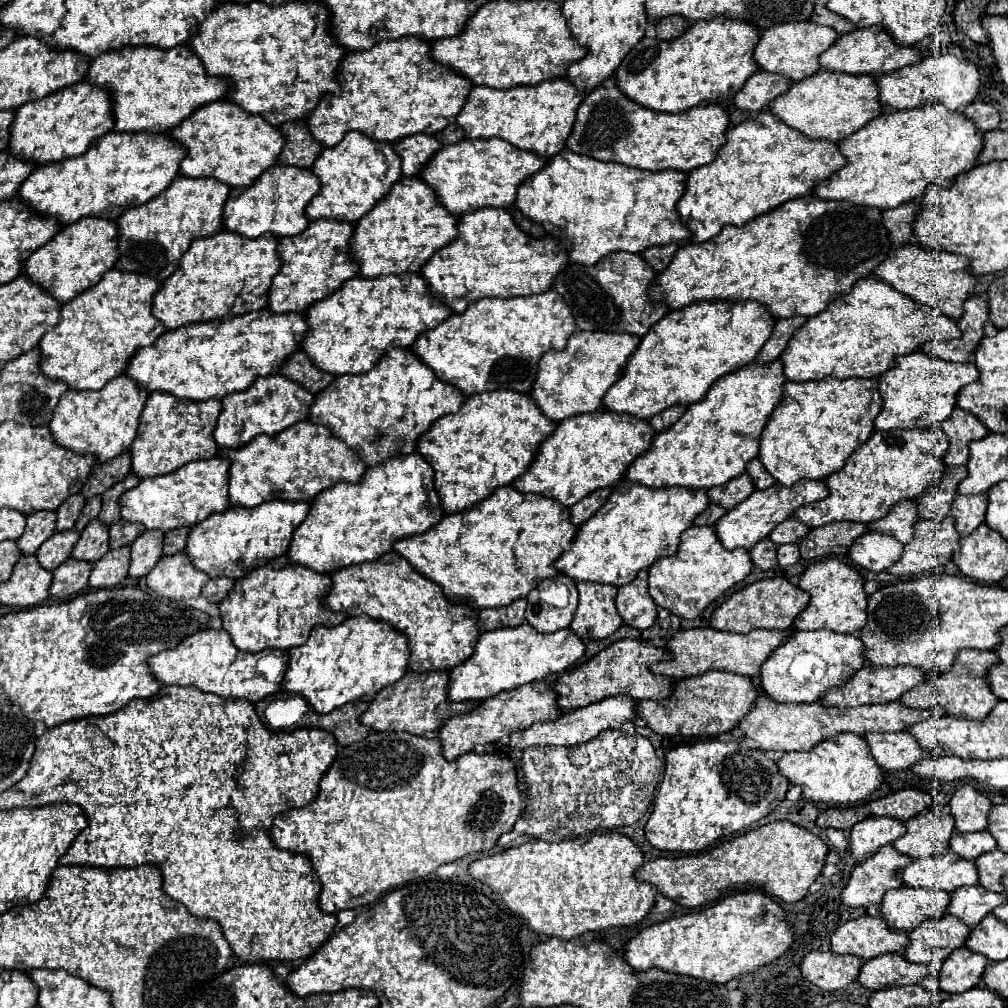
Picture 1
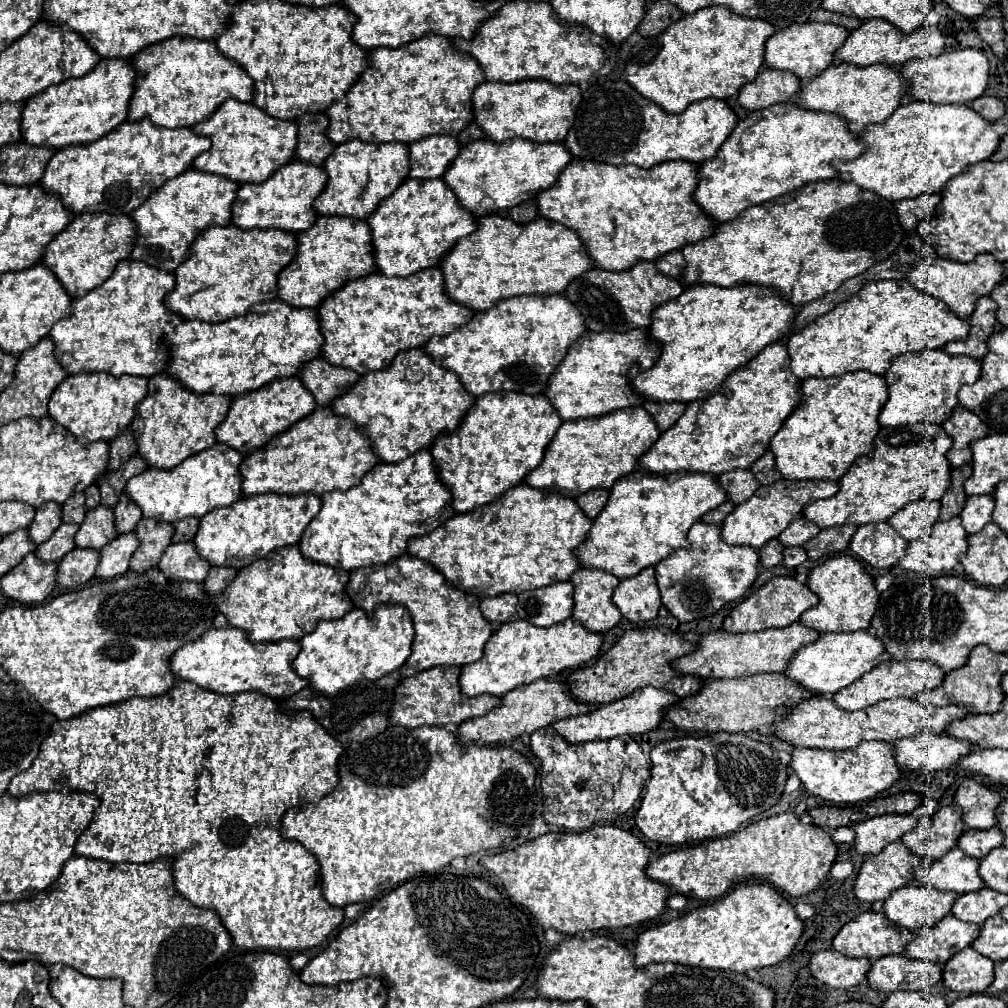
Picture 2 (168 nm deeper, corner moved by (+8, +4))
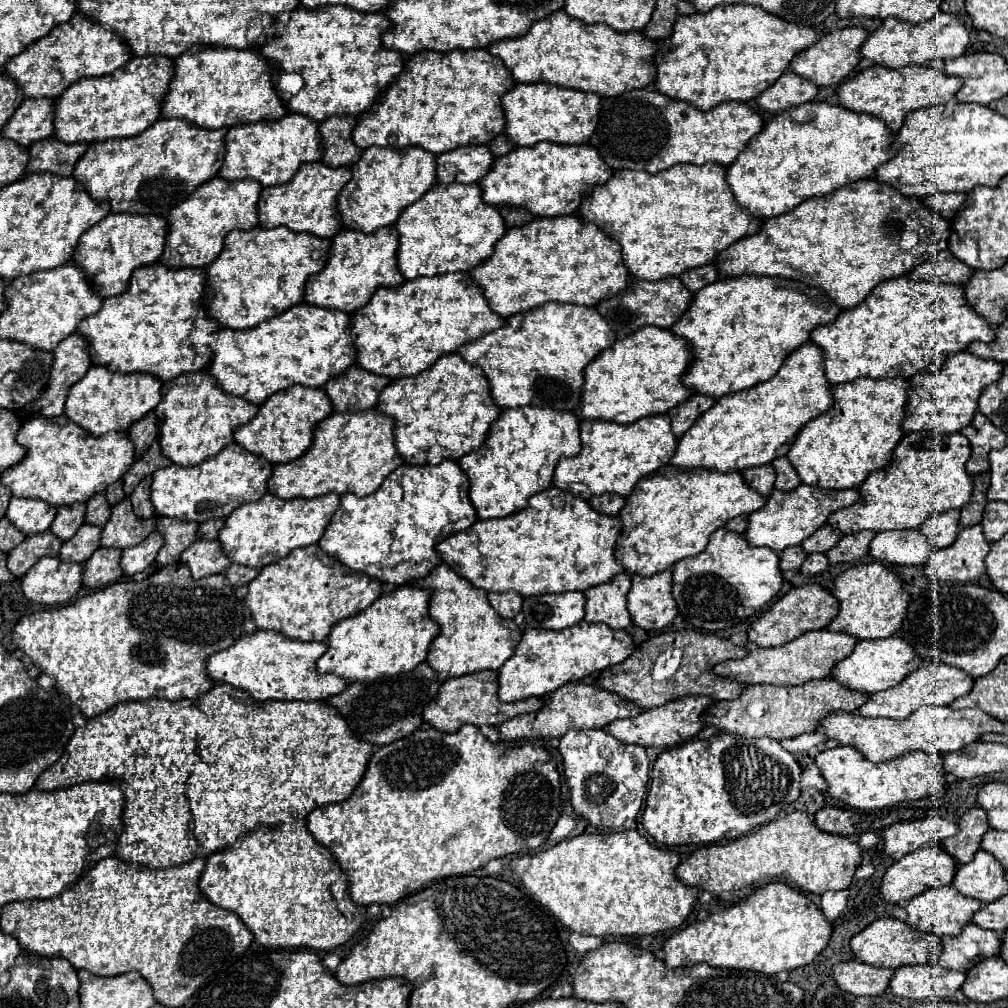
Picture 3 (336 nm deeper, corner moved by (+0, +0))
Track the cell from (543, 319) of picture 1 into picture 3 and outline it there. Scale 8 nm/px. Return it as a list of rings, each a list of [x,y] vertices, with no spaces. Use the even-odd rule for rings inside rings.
[[[544,304],[532,312],[506,318],[506,324],[484,338],[464,344],[458,354],[480,366],[490,380],[492,398],[500,408],[548,406],[578,412],[584,368],[616,340],[616,334],[596,308],[576,304]]]

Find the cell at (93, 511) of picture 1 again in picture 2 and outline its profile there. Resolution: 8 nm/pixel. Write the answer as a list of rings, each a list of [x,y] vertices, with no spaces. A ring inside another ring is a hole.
[[[92,484],[84,490],[84,496],[86,496],[86,510],[90,508],[96,508],[100,504],[100,492],[98,492],[98,486]]]

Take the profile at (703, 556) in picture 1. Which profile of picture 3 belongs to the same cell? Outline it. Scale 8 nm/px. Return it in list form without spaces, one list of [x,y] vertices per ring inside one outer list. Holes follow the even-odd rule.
[[[716,530],[704,552],[674,564],[674,598],[680,614],[702,632],[728,630],[762,610],[782,588],[780,556],[768,548],[750,546],[742,534]]]

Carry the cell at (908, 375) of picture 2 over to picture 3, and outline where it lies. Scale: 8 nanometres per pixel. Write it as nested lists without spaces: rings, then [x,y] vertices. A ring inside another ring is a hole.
[[[958,352],[946,358],[944,366],[936,370],[936,366],[916,374],[910,378],[910,400],[908,400],[908,410],[904,418],[904,432],[918,432],[918,430],[928,430],[928,432],[940,432],[940,434],[954,434],[966,428],[976,410],[978,410],[978,398],[982,390],[998,382],[1002,378],[1004,364],[988,358],[978,358],[970,352]]]

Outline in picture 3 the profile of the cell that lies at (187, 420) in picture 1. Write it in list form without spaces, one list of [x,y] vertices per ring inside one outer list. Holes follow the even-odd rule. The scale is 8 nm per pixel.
[[[204,370],[164,382],[162,402],[154,411],[158,416],[162,454],[178,466],[196,466],[234,442],[234,430],[250,422],[258,414],[258,406],[226,394],[218,388],[216,378]]]

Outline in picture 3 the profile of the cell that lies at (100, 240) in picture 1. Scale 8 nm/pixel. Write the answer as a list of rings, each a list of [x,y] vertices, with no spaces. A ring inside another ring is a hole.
[[[108,214],[80,236],[74,262],[84,268],[88,280],[98,288],[98,296],[110,298],[128,290],[130,276],[136,268],[156,264],[164,252],[168,224],[154,214]]]

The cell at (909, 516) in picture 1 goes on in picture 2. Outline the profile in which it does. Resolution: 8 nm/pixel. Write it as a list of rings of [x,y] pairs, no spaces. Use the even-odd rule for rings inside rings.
[[[916,500],[912,504],[906,504],[896,512],[888,524],[904,538],[904,540],[916,540],[916,536],[922,536],[932,530],[932,524],[938,520],[940,504],[932,500]]]

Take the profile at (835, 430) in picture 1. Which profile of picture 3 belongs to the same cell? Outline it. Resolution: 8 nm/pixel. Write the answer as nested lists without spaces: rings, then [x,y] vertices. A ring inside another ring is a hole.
[[[858,378],[832,386],[832,410],[810,420],[788,452],[788,460],[796,468],[800,480],[828,490],[846,490],[858,488],[870,472],[886,468],[892,462],[894,448],[904,436],[902,422],[908,388],[910,382],[906,378]]]

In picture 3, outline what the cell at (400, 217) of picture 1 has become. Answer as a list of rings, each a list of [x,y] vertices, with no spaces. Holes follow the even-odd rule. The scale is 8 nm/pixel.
[[[436,184],[400,214],[396,228],[400,232],[398,268],[408,280],[420,276],[438,276],[446,272],[468,272],[494,254],[496,242],[506,232],[504,218],[500,216],[496,206],[482,200],[482,190],[478,188],[478,184]]]

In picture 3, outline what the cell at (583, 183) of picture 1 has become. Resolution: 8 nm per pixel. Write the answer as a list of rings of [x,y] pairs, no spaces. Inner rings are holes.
[[[708,162],[704,166],[680,164],[654,174],[616,170],[606,186],[594,188],[592,196],[586,196],[580,206],[584,220],[594,220],[596,226],[622,246],[622,258],[630,274],[638,280],[662,280],[668,276],[680,276],[682,272],[698,266],[706,266],[716,260],[716,254],[726,250],[736,240],[756,234],[762,228],[764,218],[752,216],[742,208],[726,182],[726,166]]]

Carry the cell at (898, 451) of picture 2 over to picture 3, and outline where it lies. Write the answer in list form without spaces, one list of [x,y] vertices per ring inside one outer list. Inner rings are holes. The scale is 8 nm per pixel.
[[[910,432],[894,450],[892,466],[882,472],[872,472],[860,490],[860,500],[852,508],[842,508],[828,518],[828,524],[844,534],[860,530],[908,530],[918,528],[926,518],[952,508],[962,508],[972,496],[972,478],[966,472],[966,462],[972,446],[962,434]]]

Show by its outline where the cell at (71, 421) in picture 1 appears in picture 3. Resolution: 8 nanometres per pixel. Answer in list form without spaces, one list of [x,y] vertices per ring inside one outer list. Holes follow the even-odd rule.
[[[94,364],[86,372],[86,376],[70,388],[64,414],[72,422],[76,422],[78,426],[82,426],[84,430],[96,436],[102,436],[106,432],[128,430],[136,420],[140,420],[140,416],[148,414],[158,406],[158,402],[162,400],[160,388],[162,388],[162,382],[152,374],[112,372],[108,368]]]

